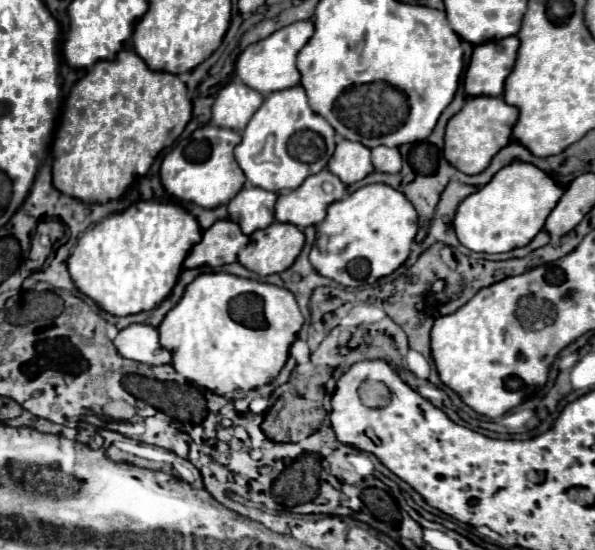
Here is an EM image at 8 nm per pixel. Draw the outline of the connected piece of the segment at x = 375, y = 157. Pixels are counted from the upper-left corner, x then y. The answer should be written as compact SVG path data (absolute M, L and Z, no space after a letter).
M380 145L380 147L372 149L372 165L380 173L398 173L402 169L400 151Z

